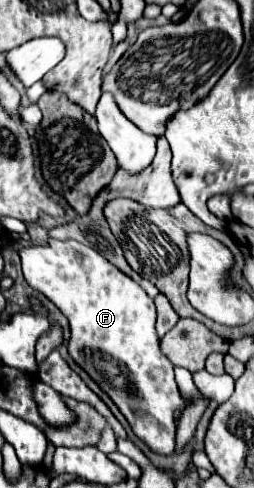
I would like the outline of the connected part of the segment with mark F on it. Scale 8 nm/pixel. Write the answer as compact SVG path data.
M50 240L48 246L26 246L20 252L22 272L26 282L50 298L70 322L70 356L94 378L94 382L116 402L134 434L158 454L174 452L176 424L174 410L184 408L184 400L174 380L174 364L162 354L156 340L156 306L154 300L140 288L138 282L122 274L114 264L100 256L90 246L76 240Z

